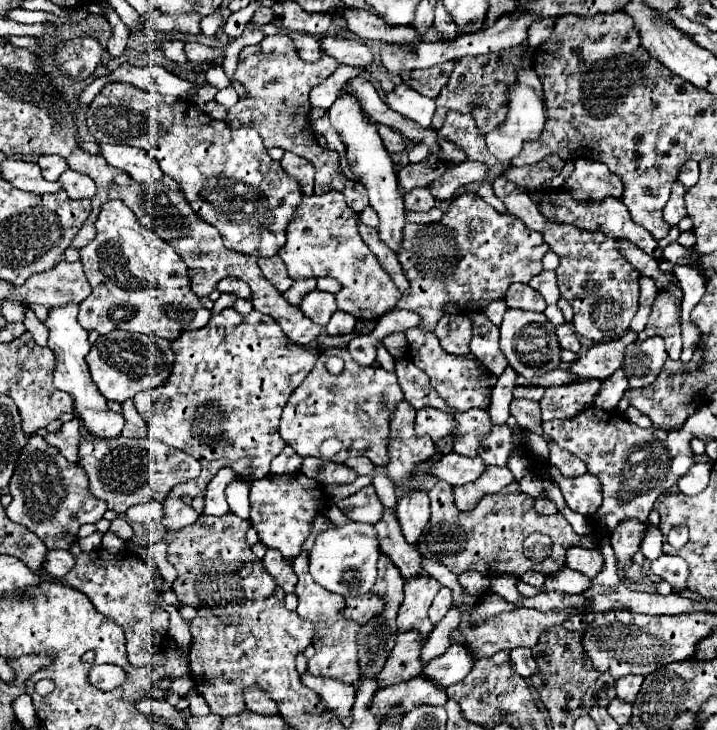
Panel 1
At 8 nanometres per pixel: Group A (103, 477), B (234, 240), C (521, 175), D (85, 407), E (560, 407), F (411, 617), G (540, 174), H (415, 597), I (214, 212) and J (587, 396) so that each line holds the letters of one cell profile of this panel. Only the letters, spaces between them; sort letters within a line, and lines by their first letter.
A
B I
C G
D
E J
F H

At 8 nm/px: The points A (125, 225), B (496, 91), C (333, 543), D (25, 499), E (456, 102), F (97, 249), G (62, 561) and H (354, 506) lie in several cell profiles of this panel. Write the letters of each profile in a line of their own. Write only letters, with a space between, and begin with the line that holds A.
A F
B E
C
D
G
H

